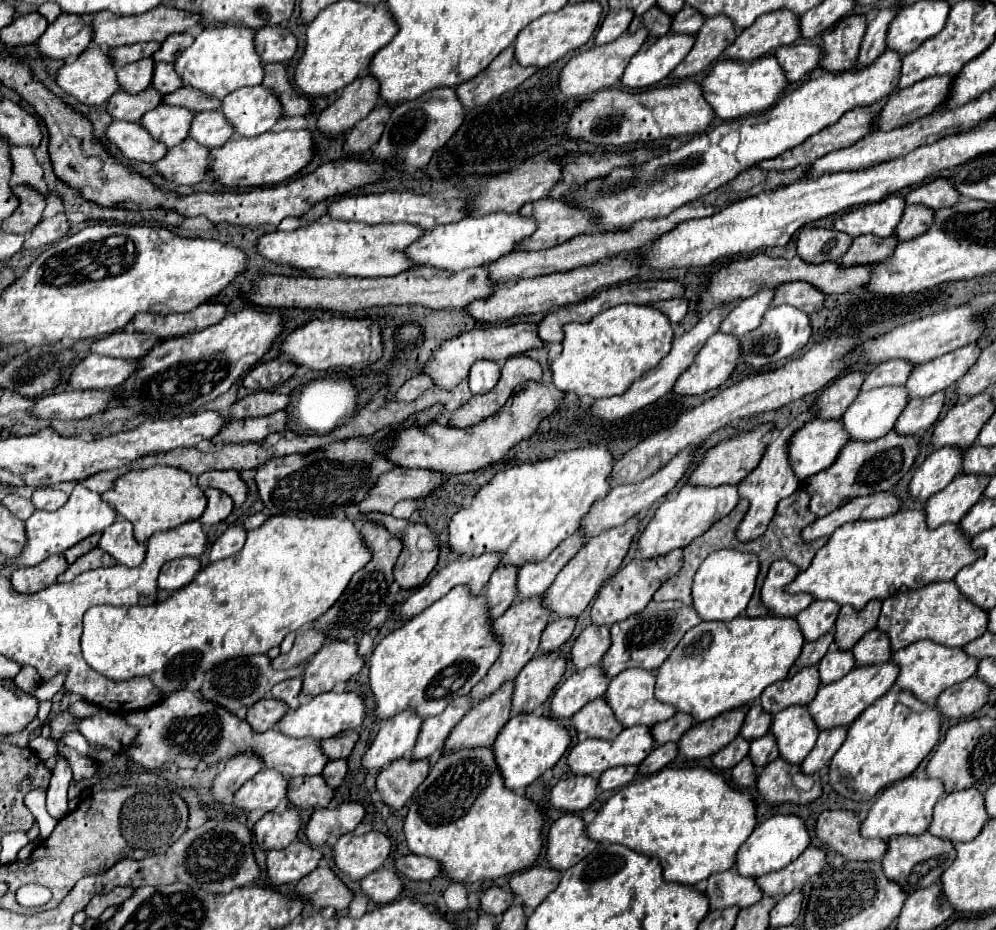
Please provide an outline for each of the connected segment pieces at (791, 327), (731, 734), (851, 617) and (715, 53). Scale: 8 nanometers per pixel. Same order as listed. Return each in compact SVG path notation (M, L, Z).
M788 305L772 307L768 309L768 315L764 315L760 327L756 327L756 331L748 331L740 339L740 359L752 367L766 367L780 359L788 359L808 343L810 331L810 319L800 309Z
M740 707L740 711L728 711L728 715L712 719L712 723L696 723L682 735L678 743L680 753L686 759L702 759L714 755L740 733L748 709L750 707Z
M872 599L864 607L864 611L856 611L854 607L842 607L836 619L836 647L838 649L852 649L868 631L872 631L880 617L882 601Z
M716 15L716 19L706 19L702 29L696 33L696 43L692 51L672 71L672 77L684 79L704 71L712 61L716 61L722 55L722 51L732 41L736 41L736 37L736 29L732 27L732 23L728 23L728 19L724 19L724 15Z

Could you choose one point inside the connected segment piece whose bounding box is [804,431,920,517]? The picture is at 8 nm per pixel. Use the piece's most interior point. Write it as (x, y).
(861, 468)

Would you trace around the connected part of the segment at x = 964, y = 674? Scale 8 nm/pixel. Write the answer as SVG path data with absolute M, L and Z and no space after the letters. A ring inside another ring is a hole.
M916 641L910 647L896 651L892 661L900 667L896 685L902 691L912 691L924 703L936 701L944 689L972 677L980 663L978 659L972 659L972 655L964 655L962 647L944 647L944 645L938 645L932 641Z

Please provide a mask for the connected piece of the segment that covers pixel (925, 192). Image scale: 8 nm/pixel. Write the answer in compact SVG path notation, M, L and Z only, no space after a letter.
M934 179L926 185L920 185L916 189L912 189L904 201L906 205L918 203L924 205L928 209L944 209L944 207L952 207L952 203L956 203L960 199L960 195L956 193L956 189L952 187L952 183L948 179Z

